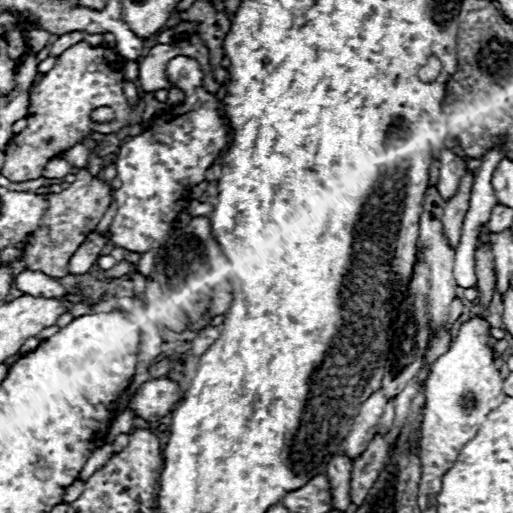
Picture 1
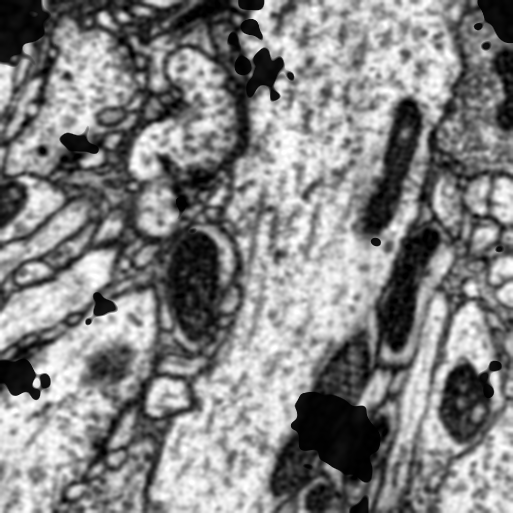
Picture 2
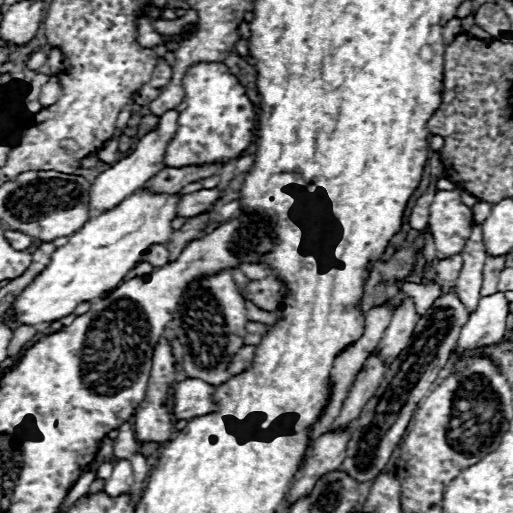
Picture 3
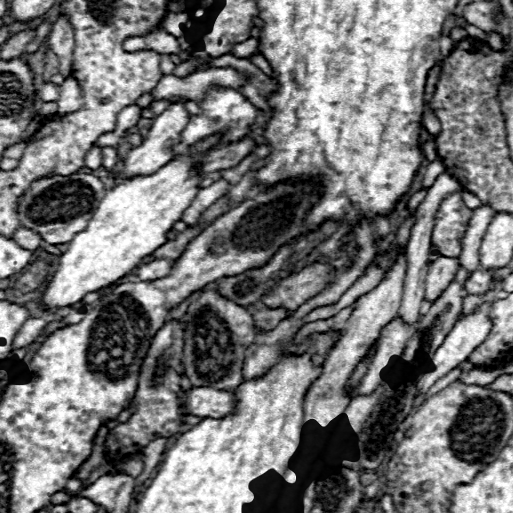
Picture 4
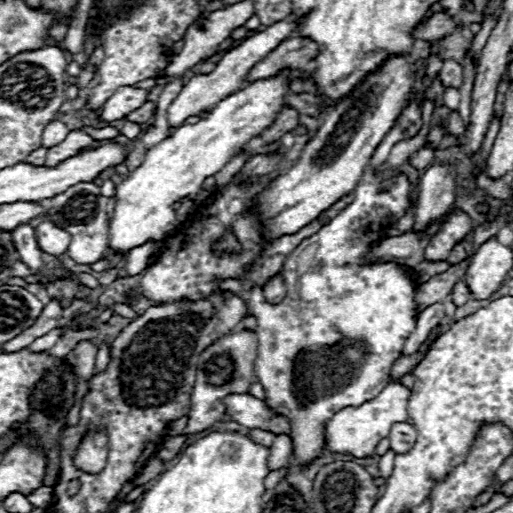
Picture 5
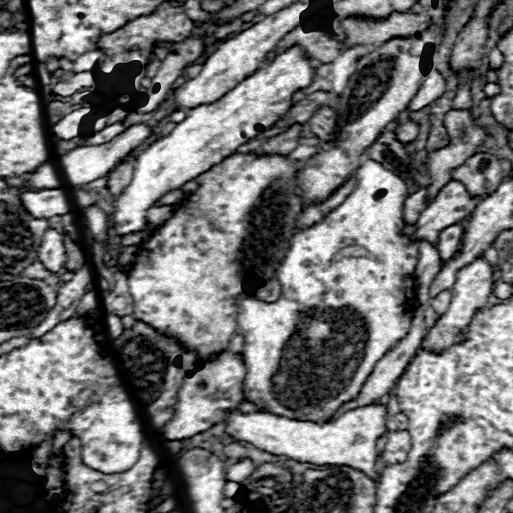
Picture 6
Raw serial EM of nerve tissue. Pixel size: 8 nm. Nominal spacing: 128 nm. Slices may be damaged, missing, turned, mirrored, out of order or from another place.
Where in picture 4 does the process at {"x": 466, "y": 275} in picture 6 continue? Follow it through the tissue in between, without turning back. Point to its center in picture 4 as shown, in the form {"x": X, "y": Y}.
{"x": 500, "y": 243}

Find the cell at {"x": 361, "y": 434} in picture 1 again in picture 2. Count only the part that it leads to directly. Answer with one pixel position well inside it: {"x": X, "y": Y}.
{"x": 375, "y": 394}

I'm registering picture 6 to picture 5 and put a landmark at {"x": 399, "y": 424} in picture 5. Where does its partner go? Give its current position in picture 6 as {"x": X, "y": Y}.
{"x": 390, "y": 427}

